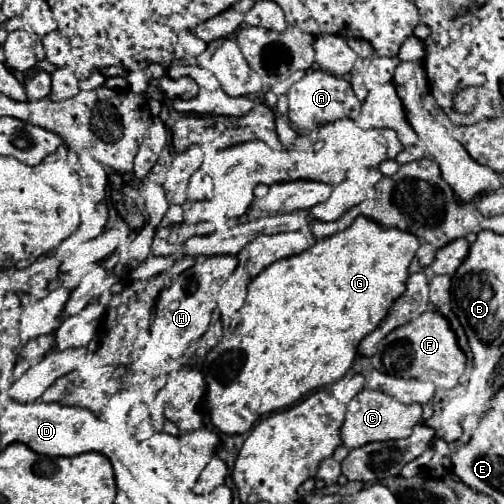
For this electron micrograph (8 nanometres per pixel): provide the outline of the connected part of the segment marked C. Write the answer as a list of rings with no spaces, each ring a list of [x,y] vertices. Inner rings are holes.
[[[373,388],[361,390],[349,404],[345,420],[339,428],[341,442],[347,448],[361,446],[371,440],[395,440],[395,438],[407,438],[415,424],[421,422],[421,404],[401,404],[393,396],[387,396],[387,392],[379,392]]]

